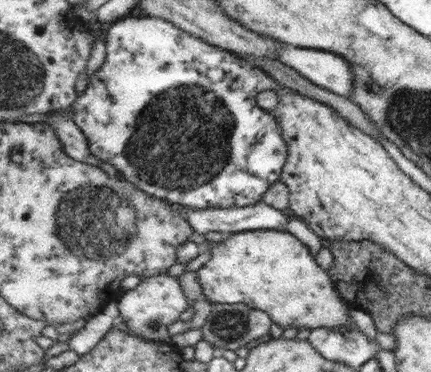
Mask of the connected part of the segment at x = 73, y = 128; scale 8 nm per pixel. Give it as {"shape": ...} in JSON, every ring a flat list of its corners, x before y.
{"shape":[[66,111,48,112,50,118,44,122,56,130,65,151,76,160,99,166,108,176,119,176,119,172,111,164,104,162,90,150,89,140,84,131,73,118,62,117,65,113]]}

